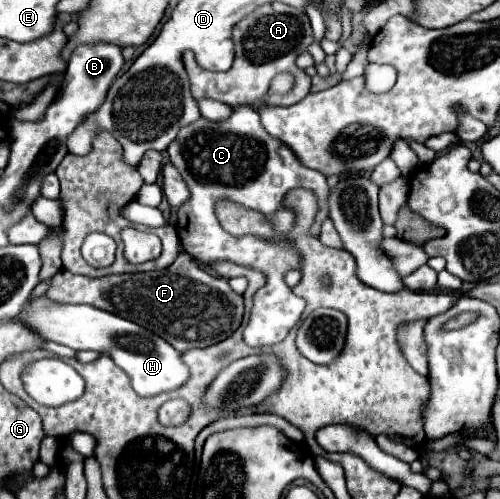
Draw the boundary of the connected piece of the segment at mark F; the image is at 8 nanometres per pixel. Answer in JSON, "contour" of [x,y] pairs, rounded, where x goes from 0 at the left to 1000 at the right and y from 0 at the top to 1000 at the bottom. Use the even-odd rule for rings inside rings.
{"contour":[[[360,505],[344,533],[308,545],[176,557],[144,553],[136,541],[124,541],[104,557],[92,593],[136,609],[180,609],[256,637],[328,677],[356,705],[412,697],[452,681],[480,653],[488,629],[484,593],[460,577],[456,561],[416,549],[404,529],[372,505]]]}

